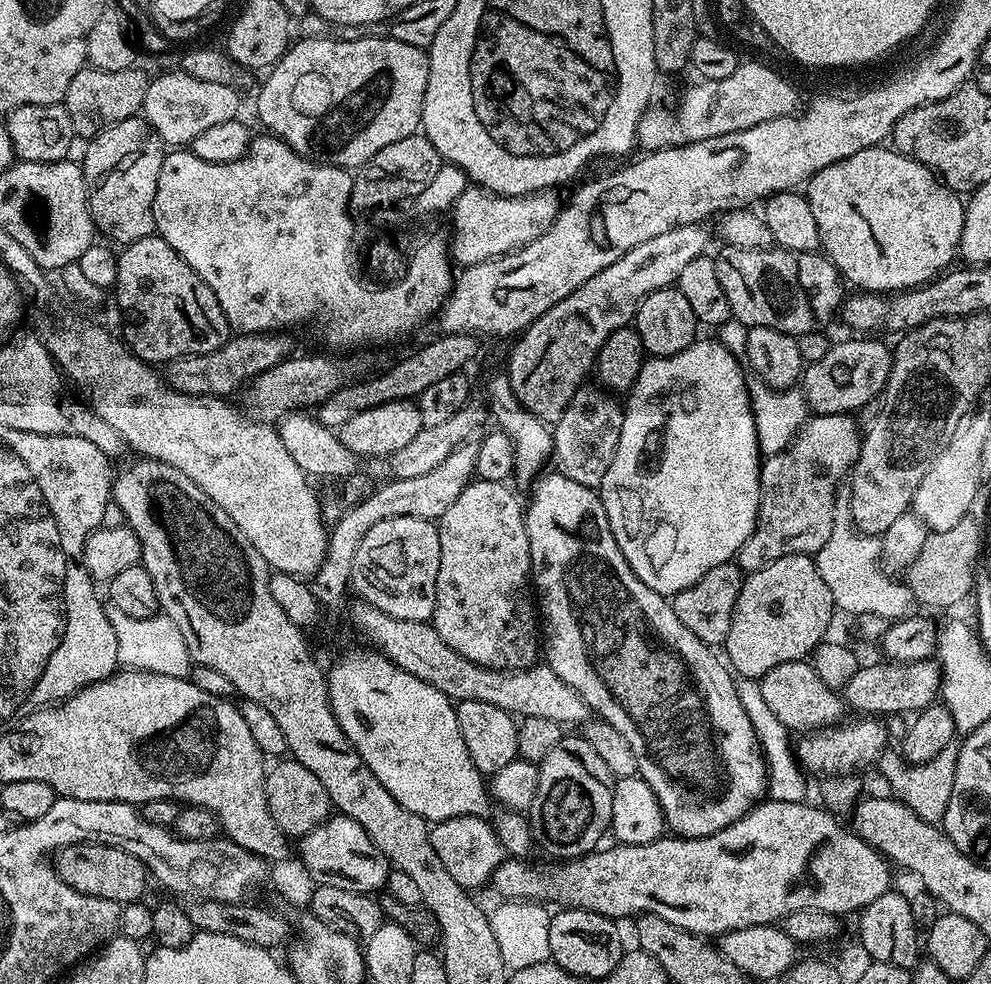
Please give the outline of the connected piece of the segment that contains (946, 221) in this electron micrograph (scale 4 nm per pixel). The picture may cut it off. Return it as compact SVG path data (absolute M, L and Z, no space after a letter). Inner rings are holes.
M891 147L863 148L858 150L858 154L850 154L850 158L842 158L830 166L826 166L821 172L814 173L812 179L807 181L806 195L810 206L810 214L814 218L814 226L818 226L818 238L820 239L820 248L823 255L831 260L833 266L840 271L841 277L849 285L851 285L850 283L853 284L853 289L877 294L895 294L910 288L919 288L921 284L936 279L951 265L948 263L952 259L957 259L960 239L962 238L962 226L964 225L965 201L922 162L918 162L909 156L903 156L901 152L897 152Z

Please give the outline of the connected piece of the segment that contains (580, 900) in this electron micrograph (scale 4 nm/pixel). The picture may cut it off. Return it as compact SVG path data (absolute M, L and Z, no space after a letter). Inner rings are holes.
M768 798L763 802L757 803L755 808L750 809L746 815L738 818L730 826L726 826L709 836L685 838L675 834L665 834L659 840L649 844L617 843L615 845L616 848L601 847L599 850L589 852L586 856L578 856L574 860L552 862L549 868L539 868L536 864L527 864L529 861L524 858L504 858L501 859L500 865L494 870L490 884L491 887L496 887L497 894L504 900L535 900L543 902L548 906L556 904L554 906L563 906L565 909L581 908L584 911L593 911L594 914L611 918L619 918L618 916L635 918L645 912L649 912L658 918L666 918L666 922L670 922L674 926L685 928L686 931L695 932L697 936L705 938L719 938L725 932L735 928L745 928L755 924L776 924L783 921L784 917L789 916L794 910L817 908L818 910L826 910L827 912L835 912L837 914L845 914L844 912L859 913L860 909L872 902L874 898L878 898L883 892L889 891L891 884L888 883L892 880L891 870L893 871L893 869L890 867L889 861L877 849L872 848L860 836L857 836L855 831L848 829L847 832L839 824L841 821L835 815L823 807L817 806L815 808L810 803L780 802Z

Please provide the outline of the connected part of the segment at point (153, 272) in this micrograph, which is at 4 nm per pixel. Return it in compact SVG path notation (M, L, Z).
M153 234L146 238L138 238L132 244L125 244L118 252L118 278L114 285L114 293L116 292L116 304L120 307L120 312L124 315L124 320L128 325L122 333L123 339L126 341L130 351L139 358L153 366L167 365L170 360L177 360L183 356L193 356L194 354L210 354L214 350L218 350L225 342L230 339L230 325L226 314L222 310L222 306L218 302L218 298L214 298L214 290L210 290L210 286L206 286L206 282L202 282L200 275L193 270L184 259L177 254L167 242L164 241L159 234Z

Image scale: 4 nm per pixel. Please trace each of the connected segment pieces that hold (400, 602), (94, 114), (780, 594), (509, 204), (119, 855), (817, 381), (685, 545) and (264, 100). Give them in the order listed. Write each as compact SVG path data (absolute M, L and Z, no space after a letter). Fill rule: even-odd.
M403 516L386 518L370 530L366 538L358 542L358 550L352 559L354 592L365 604L378 606L395 620L431 621L436 601L436 579L440 561L440 530L433 521Z
M86 66L71 79L62 103L67 114L70 115L75 137L79 139L82 137L82 140L92 139L104 128L135 116L143 109L150 78L139 68L133 66L126 70L112 72Z
M790 554L786 558L778 558L770 562L770 566L762 566L762 570L749 572L743 577L730 632L722 645L723 655L737 677L759 681L760 677L774 670L774 666L782 666L782 662L811 657L820 641L828 635L833 611L830 586L822 582L822 574L818 574L818 566L811 555Z
M469 186L450 209L452 236L450 255L457 265L481 264L495 256L505 256L522 244L534 242L556 221L562 200L552 190L533 192L527 196L500 196L486 188Z
M65 844L54 853L56 876L83 896L107 902L113 900L116 906L137 903L148 888L150 873L134 854L109 844Z
M852 338L841 344L833 343L824 358L809 363L802 373L804 401L815 415L855 413L855 408L875 401L883 393L892 369L892 353L889 345L879 344L876 338Z
M698 338L690 346L686 346L686 350L673 356L653 356L645 359L642 370L638 370L638 378L632 384L630 395L627 397L628 408L626 404L622 412L624 421L620 427L614 462L610 462L610 470L606 470L606 478L602 478L598 489L600 501L608 515L610 530L614 534L614 542L618 542L618 550L622 550L622 558L626 558L630 570L643 584L650 586L650 590L665 598L671 598L677 592L694 586L694 582L698 582L702 574L714 570L714 566L729 563L744 545L746 538L750 538L756 525L760 509L762 453L756 437L756 423L752 417L752 401L748 398L746 379L744 380L744 374L736 360L737 357L716 338L712 340Z
M391 35L384 36L360 36L357 40L300 40L291 45L284 57L272 65L260 93L256 96L256 112L260 120L265 124L267 131L279 140L285 140L300 156L307 156L321 164L333 164L336 168L349 170L359 169L382 146L390 146L390 142L398 142L398 138L406 138L413 135L421 127L422 106L426 98L426 82L428 81L428 53L425 49L406 46L406 42L398 42Z

